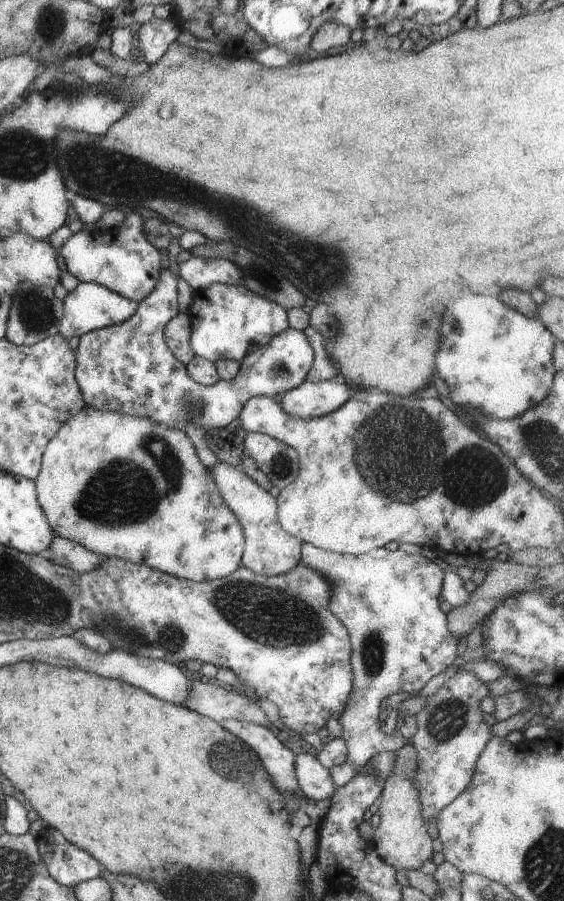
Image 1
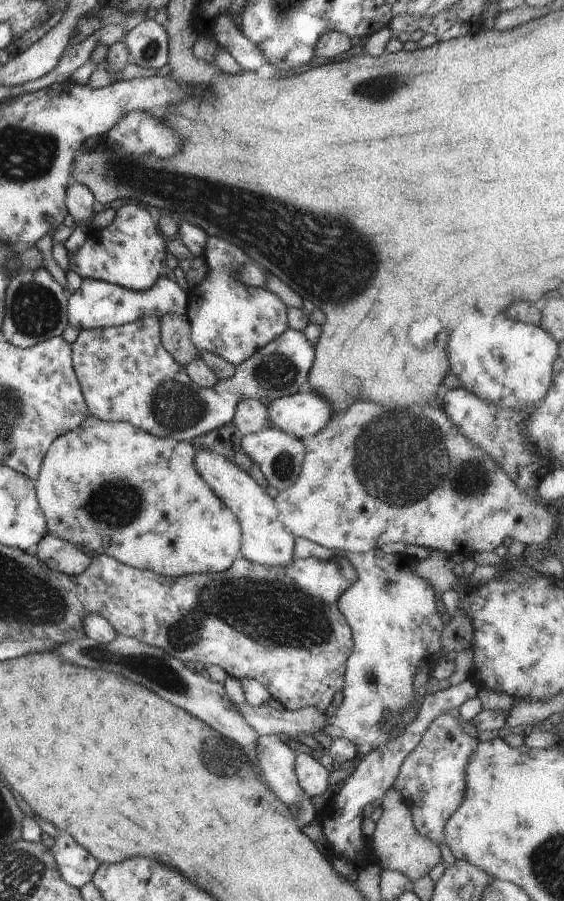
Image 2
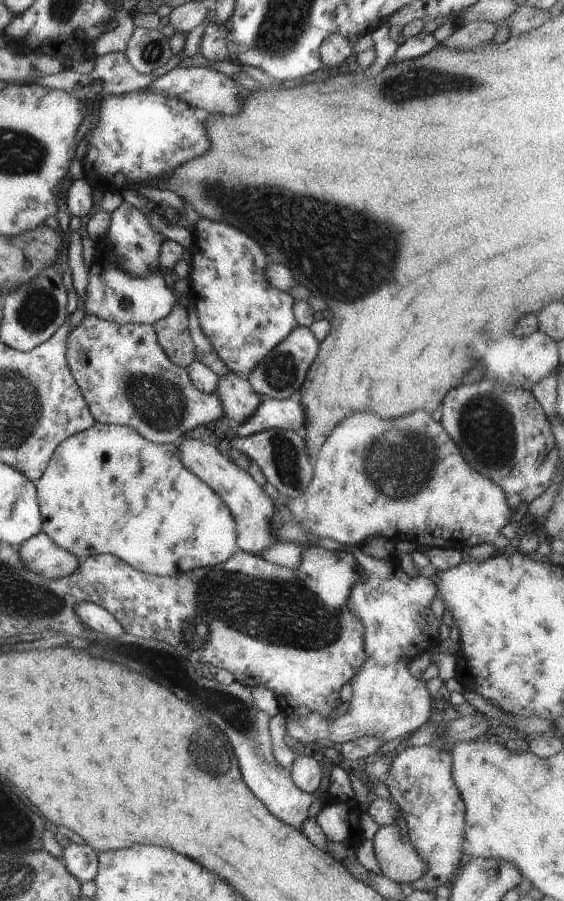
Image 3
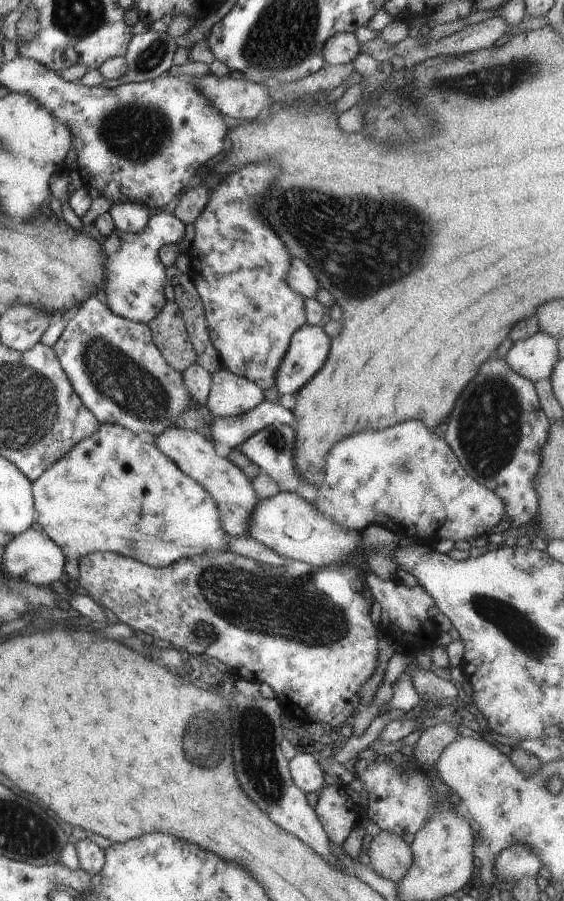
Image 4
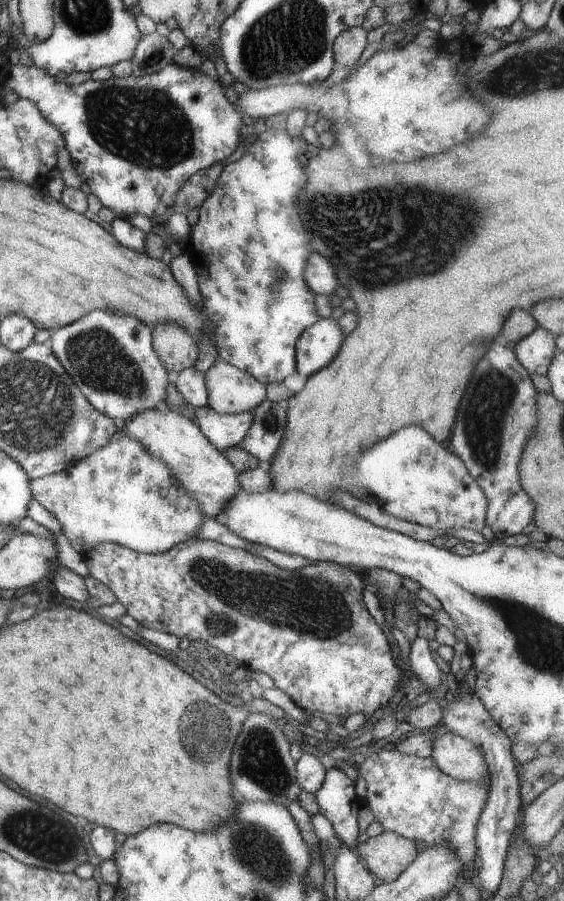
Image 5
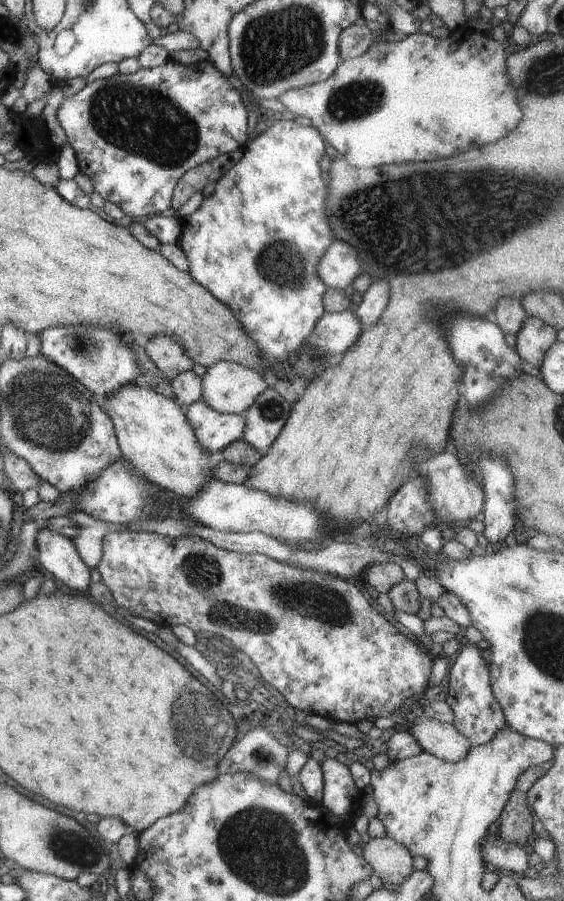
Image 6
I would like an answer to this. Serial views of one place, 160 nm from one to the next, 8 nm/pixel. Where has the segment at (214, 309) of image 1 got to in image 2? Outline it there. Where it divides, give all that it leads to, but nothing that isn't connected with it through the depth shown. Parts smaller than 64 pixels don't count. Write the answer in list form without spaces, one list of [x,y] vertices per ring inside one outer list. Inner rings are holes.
[[[206,234],[200,257],[208,262],[208,270],[197,284],[190,286],[186,292],[190,339],[198,352],[212,352],[236,367],[258,348],[265,346],[289,328],[287,307],[276,294],[263,287],[245,286],[236,277],[238,265],[247,259],[241,248]]]

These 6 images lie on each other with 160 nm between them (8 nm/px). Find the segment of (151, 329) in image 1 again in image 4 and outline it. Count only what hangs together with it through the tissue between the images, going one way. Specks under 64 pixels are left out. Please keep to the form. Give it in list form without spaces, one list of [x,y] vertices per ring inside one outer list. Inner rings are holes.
[[[91,295],[72,312],[52,349],[80,402],[101,425],[118,425],[149,439],[167,427],[172,427],[176,414],[195,405],[183,384],[182,374],[165,362],[153,344],[150,328],[145,323],[116,315],[99,295]],[[303,324],[293,332],[289,346],[277,367],[274,385],[280,396],[293,394],[298,388],[301,388],[301,385],[305,384],[305,381],[309,380],[318,371],[318,368],[321,368],[327,352],[329,352],[329,338],[321,325]]]

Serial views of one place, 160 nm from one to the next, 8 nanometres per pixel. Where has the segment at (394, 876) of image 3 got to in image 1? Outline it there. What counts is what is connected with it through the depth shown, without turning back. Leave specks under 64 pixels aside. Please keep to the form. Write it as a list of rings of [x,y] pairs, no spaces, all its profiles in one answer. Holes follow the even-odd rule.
[[[405,743],[396,752],[393,770],[384,780],[383,788],[378,796],[379,805],[374,820],[372,848],[386,862],[396,870],[418,870],[431,858],[432,839],[420,815],[420,804],[417,789],[413,786],[412,778],[417,766],[417,757],[413,745]]]

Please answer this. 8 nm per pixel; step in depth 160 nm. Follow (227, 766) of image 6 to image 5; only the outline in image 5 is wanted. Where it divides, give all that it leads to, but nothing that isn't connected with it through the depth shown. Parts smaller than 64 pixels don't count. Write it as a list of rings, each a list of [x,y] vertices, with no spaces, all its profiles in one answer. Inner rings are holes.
[[[249,713],[242,722],[242,727],[237,734],[237,740],[234,741],[229,759],[229,780],[231,780],[233,793],[245,801],[275,801],[285,808],[291,802],[296,800],[300,786],[298,785],[295,772],[295,761],[289,757],[288,740],[281,733],[275,720],[265,713]]]

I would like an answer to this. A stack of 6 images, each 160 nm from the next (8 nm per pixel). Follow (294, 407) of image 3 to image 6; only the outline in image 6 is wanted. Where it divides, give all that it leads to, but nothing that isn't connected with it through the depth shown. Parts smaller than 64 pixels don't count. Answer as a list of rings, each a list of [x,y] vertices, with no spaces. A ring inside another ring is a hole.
[[[202,399],[187,408],[186,418],[199,446],[215,456],[240,439],[245,428],[243,414],[216,412]]]

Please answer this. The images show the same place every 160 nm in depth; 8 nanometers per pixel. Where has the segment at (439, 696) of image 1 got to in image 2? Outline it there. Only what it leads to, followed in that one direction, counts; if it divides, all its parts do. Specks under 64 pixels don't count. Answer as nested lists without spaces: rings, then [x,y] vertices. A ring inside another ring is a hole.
[[[441,713],[433,719],[428,728],[421,733],[421,740],[403,758],[395,777],[393,788],[400,792],[403,804],[412,814],[412,821],[415,830],[427,840],[438,845],[444,843],[444,824],[452,815],[452,812],[461,804],[465,788],[465,765],[470,752],[477,746],[478,740],[475,737],[464,733],[456,720],[447,713]]]

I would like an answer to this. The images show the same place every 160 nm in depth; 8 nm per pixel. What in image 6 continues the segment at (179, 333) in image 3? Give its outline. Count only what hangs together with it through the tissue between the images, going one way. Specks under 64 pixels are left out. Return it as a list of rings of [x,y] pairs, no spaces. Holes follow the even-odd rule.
[[[153,336],[147,340],[144,352],[169,381],[181,372],[192,371],[194,365],[181,342],[171,336]]]

